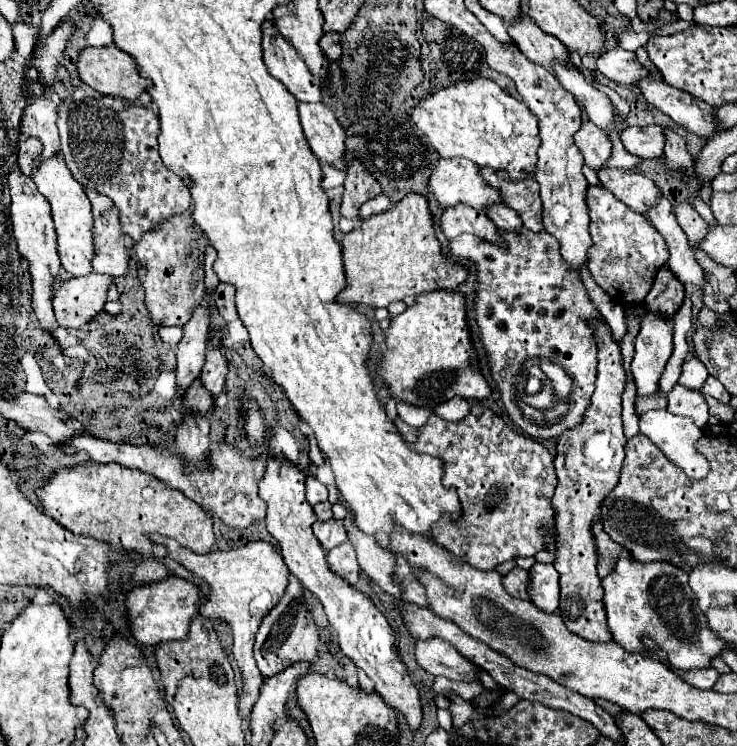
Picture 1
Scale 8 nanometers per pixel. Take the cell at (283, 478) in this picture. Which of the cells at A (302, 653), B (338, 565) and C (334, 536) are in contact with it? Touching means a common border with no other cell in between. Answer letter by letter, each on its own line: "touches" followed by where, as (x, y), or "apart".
A: touches (300, 582)
B: touches (336, 573)
C: touches (317, 538)

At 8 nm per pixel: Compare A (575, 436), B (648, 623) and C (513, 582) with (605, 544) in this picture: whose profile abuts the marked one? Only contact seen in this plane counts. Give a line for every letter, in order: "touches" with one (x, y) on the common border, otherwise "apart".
A: touches (596, 548)
B: touches (615, 566)
C: apart

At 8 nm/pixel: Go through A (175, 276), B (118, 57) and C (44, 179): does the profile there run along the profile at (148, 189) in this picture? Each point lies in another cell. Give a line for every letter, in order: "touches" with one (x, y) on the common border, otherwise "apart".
A: touches (159, 222)
B: touches (120, 97)
C: touches (70, 171)

